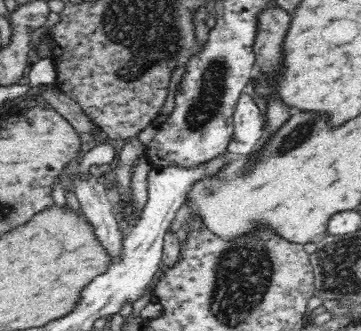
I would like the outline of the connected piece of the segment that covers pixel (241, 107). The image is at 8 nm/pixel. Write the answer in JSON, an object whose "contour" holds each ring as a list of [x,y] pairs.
{"contour":[[[245,90],[240,94],[233,113],[233,136],[228,144],[230,153],[252,154],[256,143],[262,137],[264,119],[260,107],[252,99],[253,93]]]}

